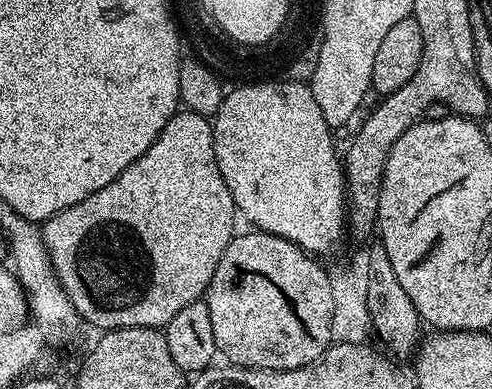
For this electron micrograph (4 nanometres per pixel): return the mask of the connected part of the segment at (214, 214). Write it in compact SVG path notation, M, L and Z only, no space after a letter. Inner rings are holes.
M177 112L166 124L166 128L158 132L154 144L150 144L150 148L146 148L146 152L142 152L142 156L138 156L134 164L130 164L119 176L110 180L106 188L98 188L98 192L86 196L86 200L78 200L78 204L70 204L70 208L50 216L42 224L46 252L52 261L56 278L62 284L68 299L74 304L76 313L87 325L89 322L92 326L101 326L99 329L104 332L121 330L124 326L164 328L173 316L182 312L182 308L186 308L186 304L199 302L207 295L208 285L214 276L214 268L218 268L218 260L222 260L222 252L226 252L226 248L232 243L234 237L232 225L235 224L236 218L238 219L238 211L230 196L230 188L226 188L226 180L222 180L222 172L218 168L218 160L214 152L214 132L209 126L203 126L203 119L201 114Z

